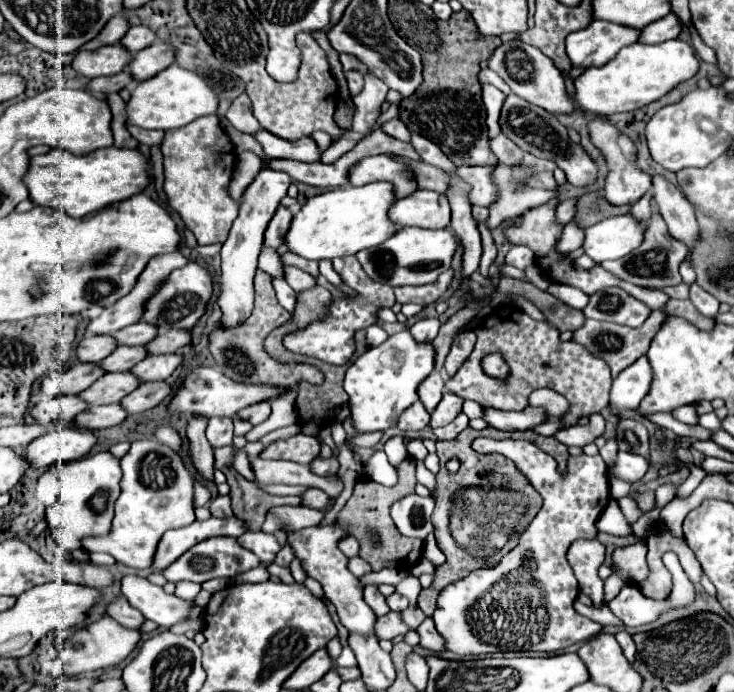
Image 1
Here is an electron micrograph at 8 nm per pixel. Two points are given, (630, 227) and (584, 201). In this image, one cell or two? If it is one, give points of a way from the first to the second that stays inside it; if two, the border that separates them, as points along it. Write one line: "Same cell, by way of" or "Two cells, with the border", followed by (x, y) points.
Two cells, with the border (585, 229), (590, 228), (591, 226), (598, 224), (599, 222), (605, 221), (607, 218), (612, 218), (613, 216), (620, 216), (630, 213)

